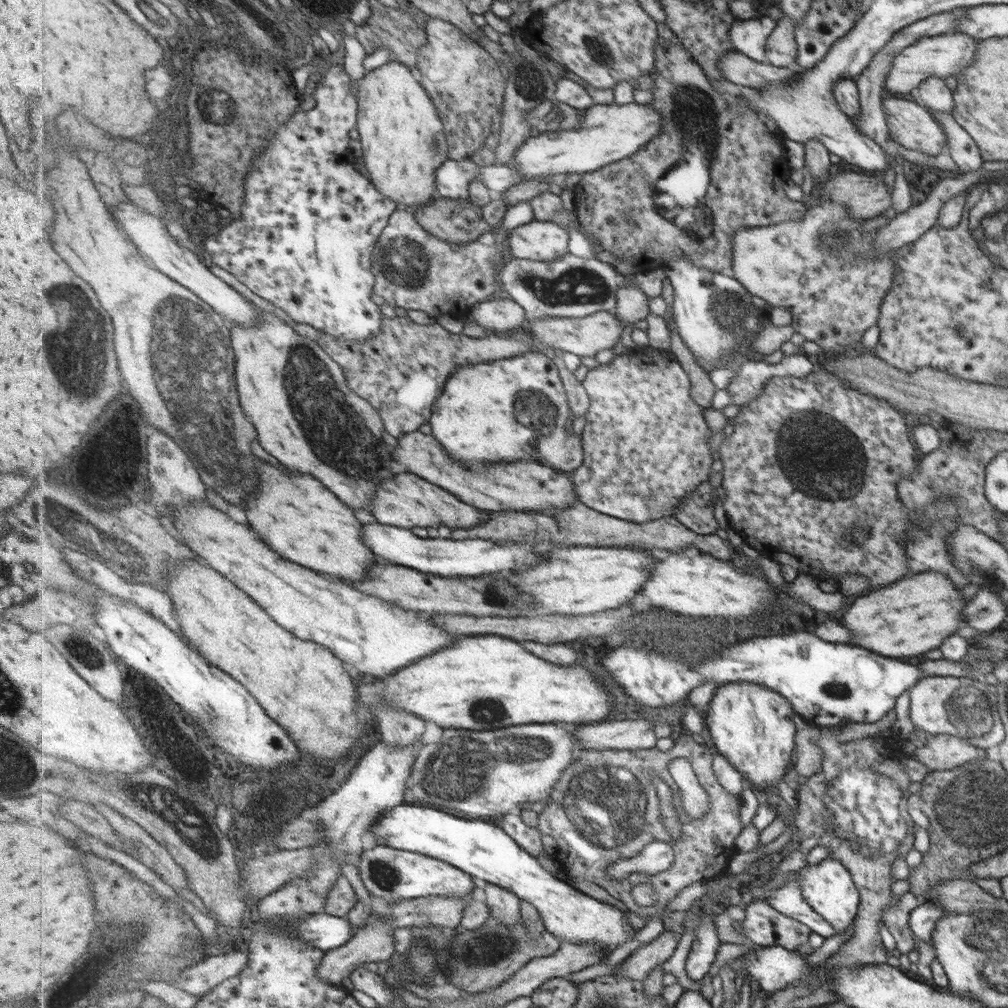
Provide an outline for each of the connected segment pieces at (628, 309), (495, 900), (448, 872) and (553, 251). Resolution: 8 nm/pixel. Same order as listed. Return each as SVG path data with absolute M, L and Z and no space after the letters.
M623 275L623 283L627 280L627 285L621 283L618 290L617 304L613 312L616 313L619 320L625 324L635 324L639 320L645 320L649 316L649 298L647 294L635 287L628 285L628 281L633 278L633 275Z
M487 883L483 897L493 923L515 926L521 919L522 900L510 890Z
M377 845L363 852L361 858L358 868L367 890L387 903L430 896L462 897L477 888L468 872L437 857Z
M533 220L509 231L507 242L514 257L554 261L568 253L567 232L556 223Z

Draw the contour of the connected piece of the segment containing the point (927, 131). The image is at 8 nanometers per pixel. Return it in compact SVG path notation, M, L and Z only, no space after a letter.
M887 94L881 104L886 127L895 137L895 143L929 157L937 156L940 150L947 148L945 135L930 110L915 102L895 99Z

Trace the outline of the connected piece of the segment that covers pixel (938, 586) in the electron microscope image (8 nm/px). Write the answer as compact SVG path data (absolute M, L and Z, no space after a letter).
M930 571L908 575L903 580L857 597L843 612L841 626L851 633L853 645L869 652L897 659L917 656L939 648L945 639L955 635L957 628L965 625L960 612L964 611L967 601L960 592L941 573Z

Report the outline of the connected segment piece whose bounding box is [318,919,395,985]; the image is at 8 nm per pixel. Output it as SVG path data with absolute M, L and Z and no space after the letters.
M379 919L358 929L355 936L345 945L326 953L319 964L318 972L324 981L341 985L341 980L351 976L352 972L366 962L387 961L395 952L395 929L389 921Z

